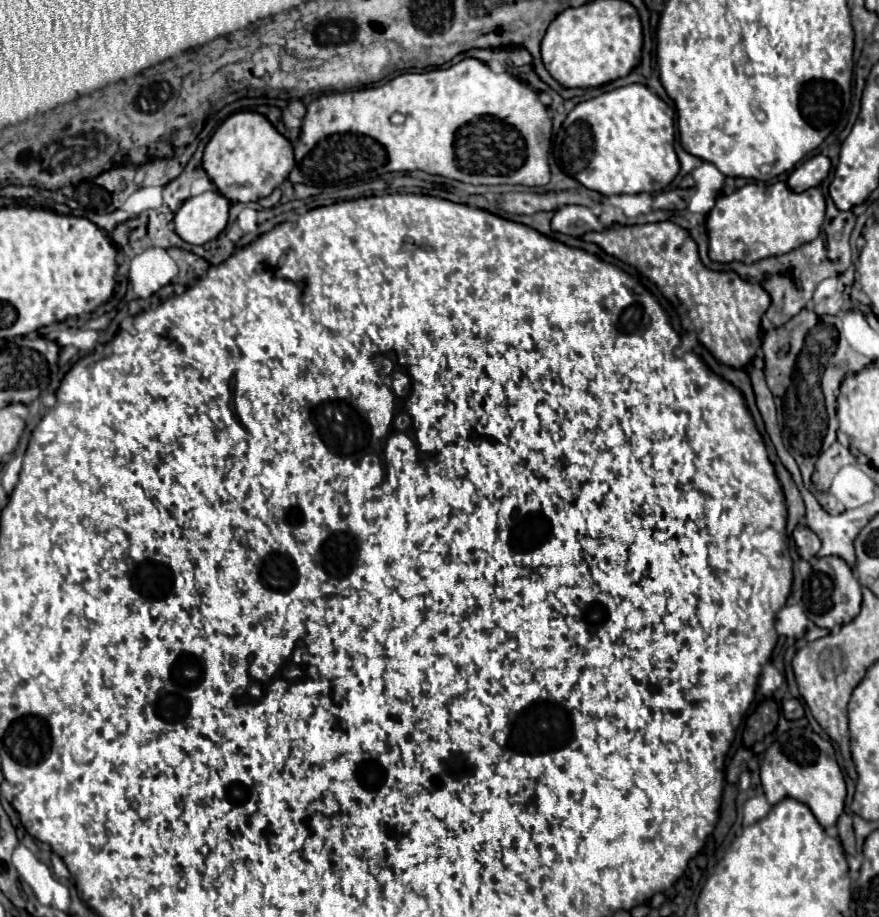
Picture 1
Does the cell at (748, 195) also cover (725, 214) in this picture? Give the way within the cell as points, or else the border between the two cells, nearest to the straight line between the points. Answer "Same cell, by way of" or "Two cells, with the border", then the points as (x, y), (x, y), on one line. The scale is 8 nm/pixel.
Same cell, by way of (736, 205)

